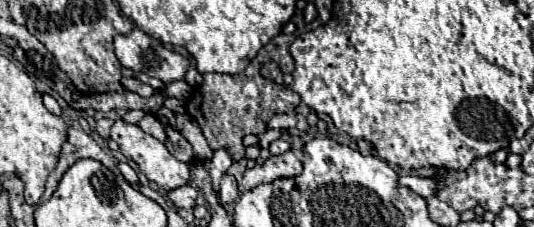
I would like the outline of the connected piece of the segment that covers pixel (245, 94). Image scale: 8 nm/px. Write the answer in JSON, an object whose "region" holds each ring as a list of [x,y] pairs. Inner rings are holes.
{"region":[[[254,59],[247,66],[247,70],[237,76],[203,74],[203,84],[195,94],[195,120],[199,122],[209,146],[213,150],[225,146],[233,154],[233,160],[245,158],[245,134],[262,134],[267,130],[267,120],[271,120],[271,116],[281,112],[293,112],[295,106],[299,106],[301,102],[297,92],[263,78],[259,74],[259,68],[259,60]]]}

